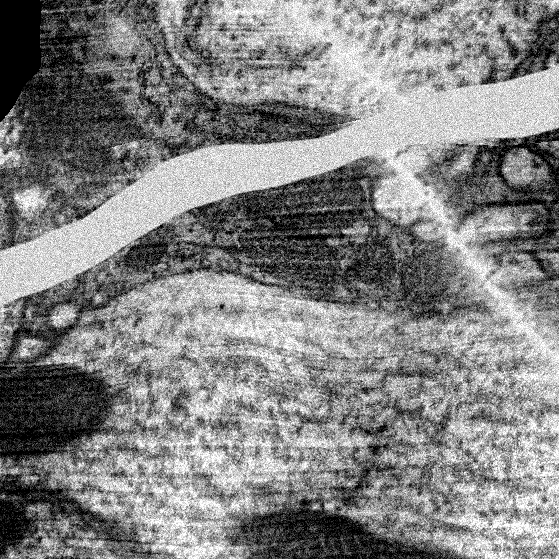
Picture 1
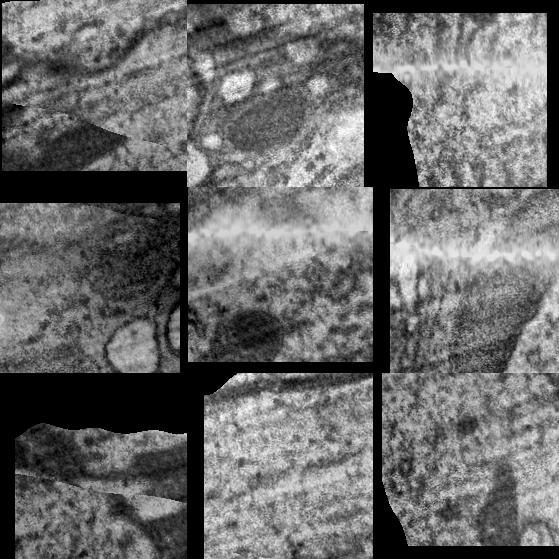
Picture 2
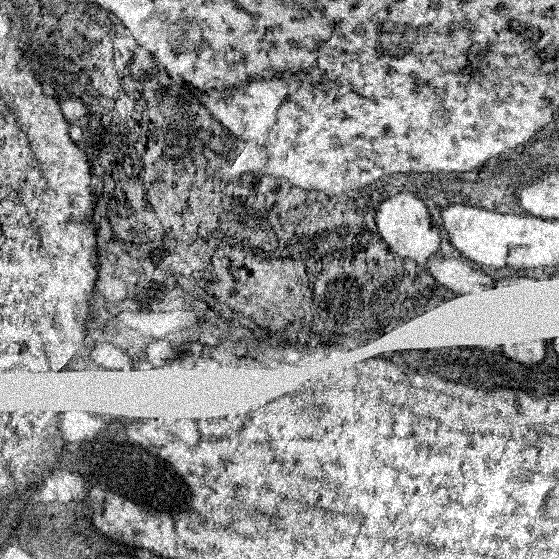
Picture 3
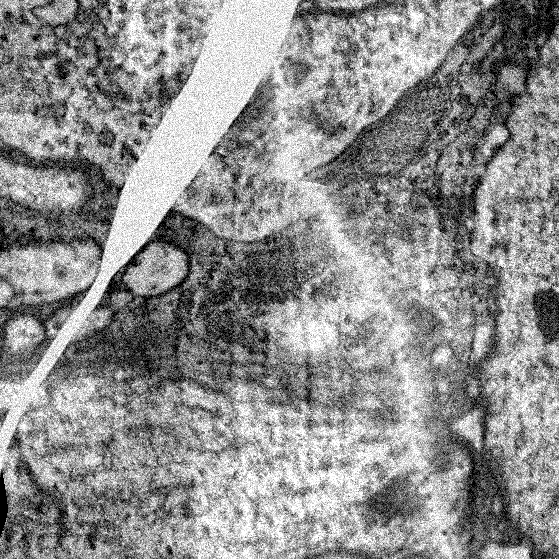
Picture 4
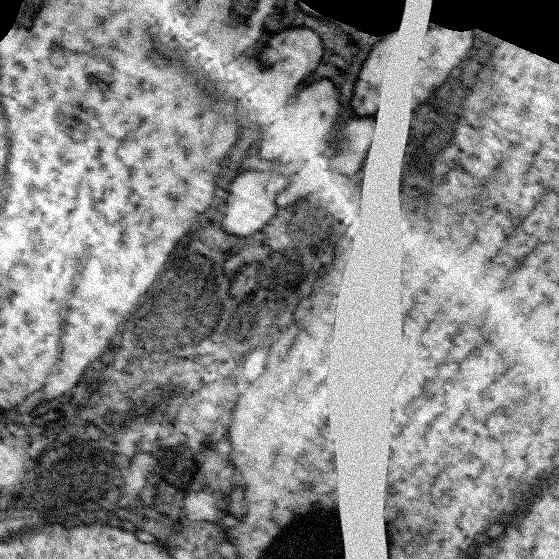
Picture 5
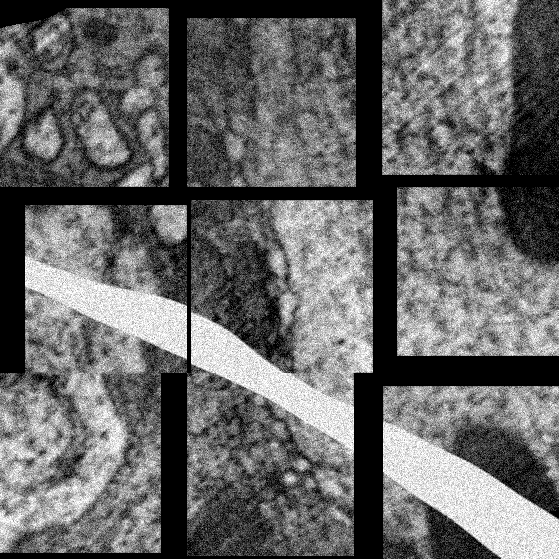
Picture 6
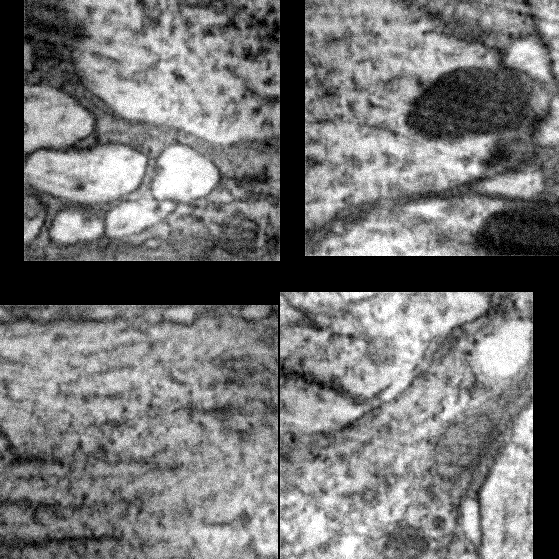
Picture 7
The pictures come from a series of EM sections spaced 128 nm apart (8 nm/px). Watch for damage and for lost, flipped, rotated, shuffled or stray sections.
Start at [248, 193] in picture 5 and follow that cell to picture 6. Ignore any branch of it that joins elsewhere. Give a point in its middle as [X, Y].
[177, 211]

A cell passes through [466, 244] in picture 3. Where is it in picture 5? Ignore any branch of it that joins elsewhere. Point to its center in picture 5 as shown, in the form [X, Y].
[315, 111]

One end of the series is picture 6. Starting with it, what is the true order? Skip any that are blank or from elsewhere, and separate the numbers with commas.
6, 1, 5, 7, 3, 4, 2

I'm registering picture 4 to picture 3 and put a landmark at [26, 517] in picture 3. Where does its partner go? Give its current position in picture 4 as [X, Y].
[553, 495]

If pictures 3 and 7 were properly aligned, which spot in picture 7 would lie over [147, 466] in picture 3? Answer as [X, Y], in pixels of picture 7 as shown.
[433, 103]

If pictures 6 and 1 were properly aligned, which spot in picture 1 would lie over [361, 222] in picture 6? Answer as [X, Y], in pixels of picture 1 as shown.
[314, 379]

